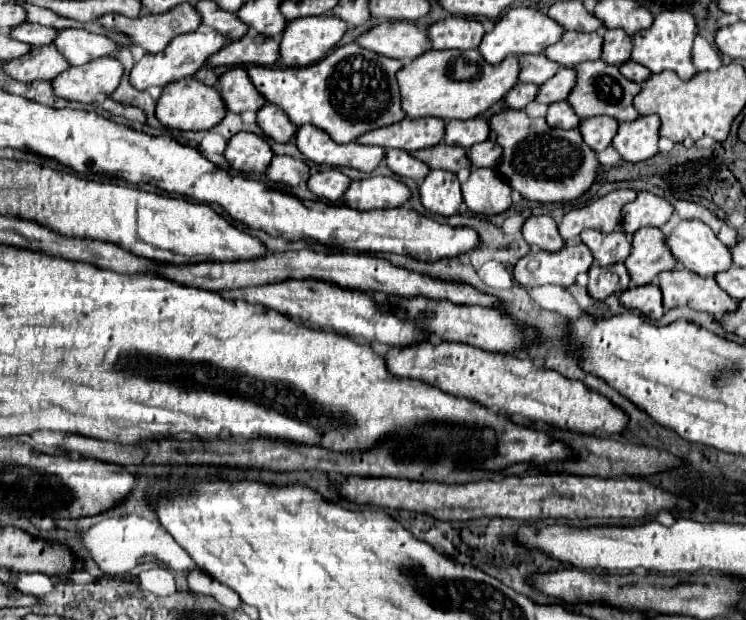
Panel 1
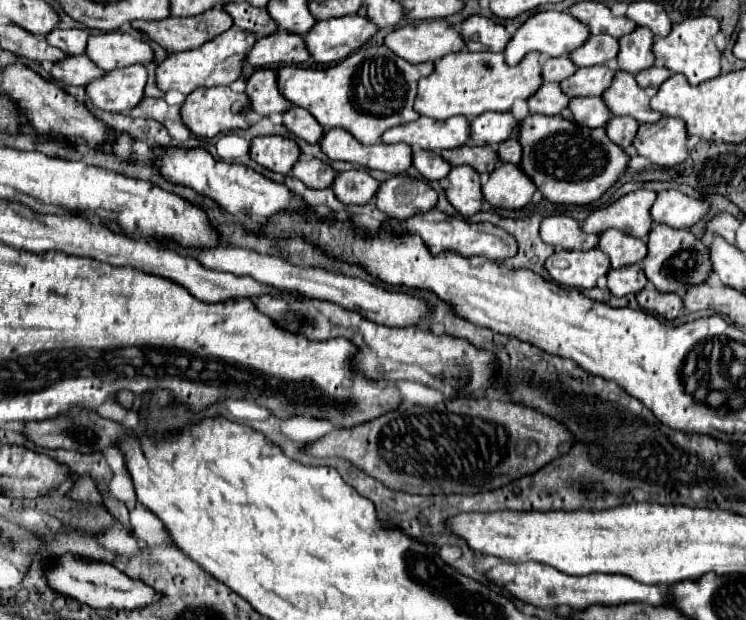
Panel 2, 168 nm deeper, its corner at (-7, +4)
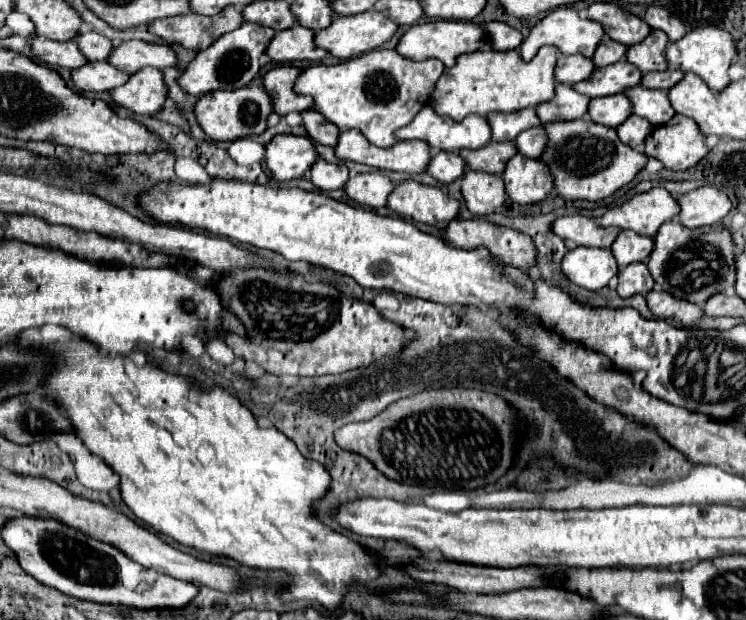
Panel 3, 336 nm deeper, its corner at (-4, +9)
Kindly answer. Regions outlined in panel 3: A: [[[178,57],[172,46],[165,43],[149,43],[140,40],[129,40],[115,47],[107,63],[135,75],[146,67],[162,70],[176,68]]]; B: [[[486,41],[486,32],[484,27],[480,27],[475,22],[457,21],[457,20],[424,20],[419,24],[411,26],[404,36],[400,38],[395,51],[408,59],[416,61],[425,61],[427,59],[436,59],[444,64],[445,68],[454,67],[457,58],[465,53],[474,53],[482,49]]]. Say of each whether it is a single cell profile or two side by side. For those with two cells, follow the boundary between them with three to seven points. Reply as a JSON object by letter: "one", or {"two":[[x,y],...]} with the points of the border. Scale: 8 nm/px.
{"A":"one","B":"one"}

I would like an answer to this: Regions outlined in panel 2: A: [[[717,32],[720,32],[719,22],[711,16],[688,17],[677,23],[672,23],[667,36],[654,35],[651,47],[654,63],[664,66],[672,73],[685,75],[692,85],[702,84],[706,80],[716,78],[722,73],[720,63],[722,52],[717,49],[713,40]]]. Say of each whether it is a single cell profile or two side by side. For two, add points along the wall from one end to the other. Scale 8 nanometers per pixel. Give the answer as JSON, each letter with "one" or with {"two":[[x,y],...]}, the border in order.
{"A":"one"}

